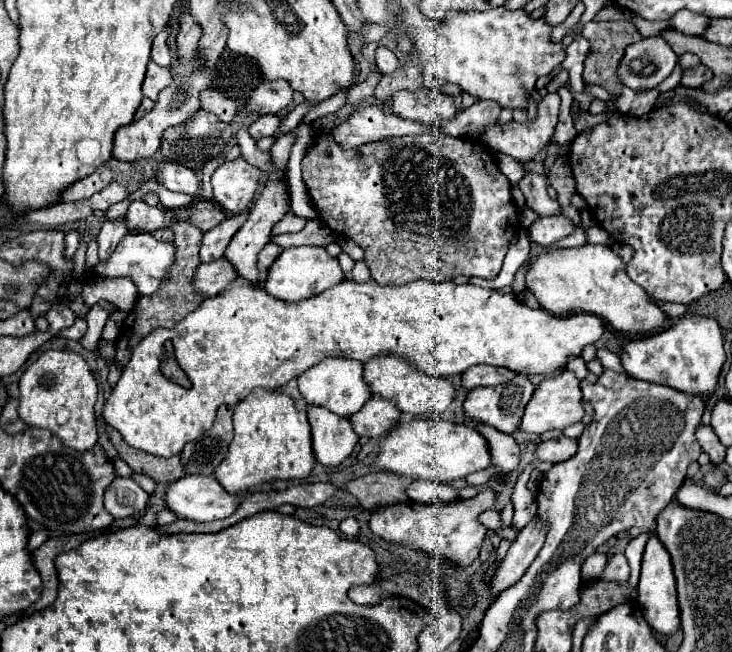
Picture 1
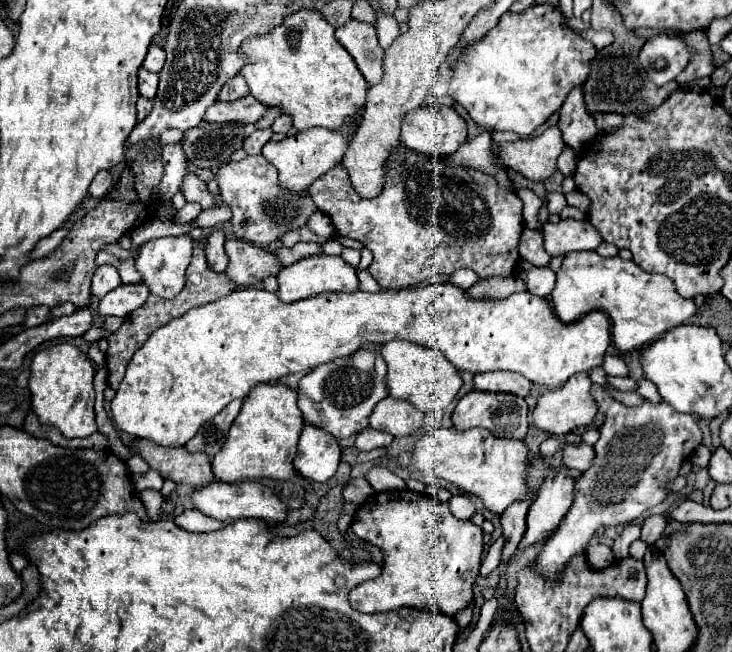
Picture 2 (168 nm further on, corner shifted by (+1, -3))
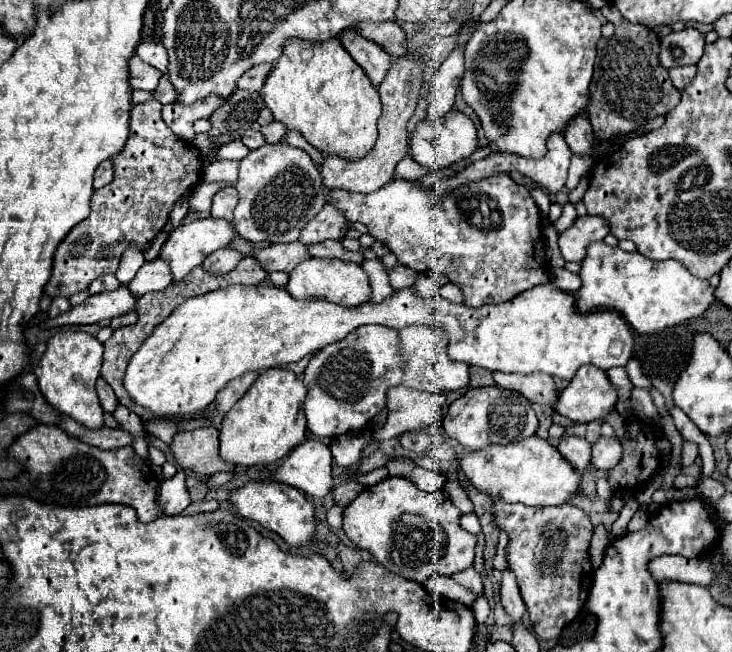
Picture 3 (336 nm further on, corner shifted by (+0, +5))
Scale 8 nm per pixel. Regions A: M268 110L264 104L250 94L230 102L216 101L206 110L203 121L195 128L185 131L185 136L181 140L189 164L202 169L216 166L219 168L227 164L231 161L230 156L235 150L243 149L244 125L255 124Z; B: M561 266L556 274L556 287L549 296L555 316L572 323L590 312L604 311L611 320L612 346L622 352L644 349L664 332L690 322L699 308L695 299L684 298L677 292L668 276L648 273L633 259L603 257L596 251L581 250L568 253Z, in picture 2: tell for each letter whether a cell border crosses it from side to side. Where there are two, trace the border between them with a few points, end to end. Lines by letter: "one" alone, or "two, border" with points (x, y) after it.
A: two, border (203, 121), (222, 122), (234, 120), (245, 124)
B: one

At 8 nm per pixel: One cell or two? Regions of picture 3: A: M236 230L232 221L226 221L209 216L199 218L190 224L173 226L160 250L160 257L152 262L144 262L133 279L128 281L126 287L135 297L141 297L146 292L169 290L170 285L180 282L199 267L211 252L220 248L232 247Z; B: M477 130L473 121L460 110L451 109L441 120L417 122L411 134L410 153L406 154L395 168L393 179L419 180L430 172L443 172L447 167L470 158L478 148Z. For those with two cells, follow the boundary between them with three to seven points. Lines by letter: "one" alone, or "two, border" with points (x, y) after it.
A: two, border (160, 257), (168, 266), (172, 283)
B: two, border (410, 152), (417, 161), (431, 171)

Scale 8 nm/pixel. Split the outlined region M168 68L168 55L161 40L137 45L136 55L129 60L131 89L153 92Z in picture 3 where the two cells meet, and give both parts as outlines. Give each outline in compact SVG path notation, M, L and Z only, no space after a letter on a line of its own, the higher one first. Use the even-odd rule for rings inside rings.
M161 40L159 41L145 41L137 45L136 55L143 60L143 62L158 68L162 74L166 73L168 68L168 55Z
M137 55L132 56L131 60L129 60L129 69L129 85L131 89L153 92L163 75L158 71L158 68L143 62Z

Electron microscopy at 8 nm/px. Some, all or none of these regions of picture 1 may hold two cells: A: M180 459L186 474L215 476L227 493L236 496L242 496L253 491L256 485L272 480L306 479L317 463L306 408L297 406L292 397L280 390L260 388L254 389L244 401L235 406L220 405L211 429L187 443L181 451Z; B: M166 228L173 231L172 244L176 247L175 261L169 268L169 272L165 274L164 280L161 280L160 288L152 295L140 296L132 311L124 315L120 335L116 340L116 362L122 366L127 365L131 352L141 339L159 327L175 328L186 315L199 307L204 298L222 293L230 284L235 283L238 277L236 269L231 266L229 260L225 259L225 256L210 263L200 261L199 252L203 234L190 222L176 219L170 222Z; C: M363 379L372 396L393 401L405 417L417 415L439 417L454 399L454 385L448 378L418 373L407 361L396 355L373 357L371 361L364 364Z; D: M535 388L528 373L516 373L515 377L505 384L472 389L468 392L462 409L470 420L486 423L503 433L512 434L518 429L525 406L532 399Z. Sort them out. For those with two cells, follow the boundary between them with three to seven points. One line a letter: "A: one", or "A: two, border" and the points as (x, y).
A: two, border (234, 406), (231, 416), (233, 436), (228, 444), (225, 456), (214, 470), (214, 475)
B: two, border (201, 263), (194, 269), (191, 285), (204, 297)
C: one
D: one

